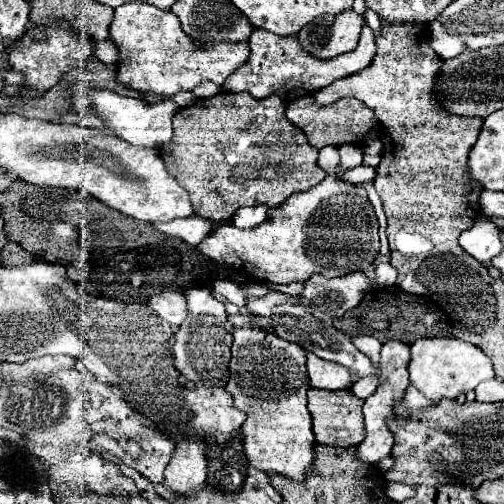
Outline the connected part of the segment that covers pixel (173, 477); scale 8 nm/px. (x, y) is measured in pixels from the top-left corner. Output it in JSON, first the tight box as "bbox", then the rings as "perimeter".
{"bbox":[163,438,207,496],"perimeter":[[[181,438],[177,450],[171,456],[169,466],[165,468],[163,484],[179,496],[195,496],[197,490],[205,484],[207,478],[207,460],[197,442]]]}

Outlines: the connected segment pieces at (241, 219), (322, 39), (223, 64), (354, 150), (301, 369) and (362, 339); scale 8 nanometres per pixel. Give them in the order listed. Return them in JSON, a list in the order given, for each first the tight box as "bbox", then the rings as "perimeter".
[{"bbox":[233,206,269,228],"perimeter":[[[267,206],[241,208],[241,210],[237,210],[237,214],[235,214],[235,218],[233,218],[233,224],[235,224],[237,228],[255,228],[255,226],[259,226],[261,222],[267,220],[267,212],[269,212]]]},{"bbox":[297,10,363,60],"perimeter":[[[349,10],[339,18],[331,14],[315,18],[315,22],[303,26],[297,38],[305,52],[309,52],[319,60],[329,60],[339,54],[355,50],[361,28],[363,28],[363,18],[353,10]]]},{"bbox":[111,2,249,96],"perimeter":[[[129,2],[115,8],[111,22],[111,38],[119,48],[117,78],[133,90],[173,96],[181,90],[193,90],[205,80],[221,86],[229,74],[243,66],[249,58],[249,42],[217,42],[199,46],[181,30],[179,18],[169,10],[159,10],[151,4]]]},{"bbox":[335,144,363,178],"perimeter":[[[341,144],[337,150],[339,150],[339,156],[341,156],[339,166],[335,168],[335,176],[337,176],[337,178],[339,178],[343,172],[361,166],[361,162],[363,162],[363,152],[361,152],[359,146],[355,146],[355,144]]]},{"bbox":[225,328,315,482],"perimeter":[[[235,328],[233,338],[233,358],[229,362],[229,382],[225,390],[233,396],[233,404],[247,414],[247,424],[241,430],[245,456],[251,466],[265,474],[273,472],[283,478],[303,482],[315,460],[315,436],[311,430],[311,414],[307,410],[309,378],[305,368],[305,350],[275,334],[253,328]]]},{"bbox":[353,336,382,364],"perimeter":[[[355,336],[355,338],[353,338],[353,344],[355,344],[365,356],[369,356],[373,364],[379,364],[379,350],[382,344],[377,342],[373,336]]]}]

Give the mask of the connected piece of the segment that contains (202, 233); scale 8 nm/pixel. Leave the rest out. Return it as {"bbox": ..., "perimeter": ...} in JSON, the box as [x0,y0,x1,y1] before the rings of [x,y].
{"bbox":[153,216,211,246],"perimeter":[[[189,216],[189,218],[181,218],[181,220],[173,220],[167,224],[153,224],[159,232],[173,236],[173,238],[181,238],[193,246],[199,244],[199,240],[203,240],[209,230],[211,230],[211,222],[201,218],[201,216]]]}

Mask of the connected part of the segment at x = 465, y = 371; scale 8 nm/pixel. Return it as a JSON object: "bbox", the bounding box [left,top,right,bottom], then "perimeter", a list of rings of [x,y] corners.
{"bbox":[409,338,493,402],"perimeter":[[[421,338],[411,346],[411,362],[409,362],[411,384],[431,402],[439,402],[443,398],[455,400],[459,394],[467,394],[475,390],[475,386],[483,380],[493,378],[491,360],[477,346],[457,340],[457,338]]]}

